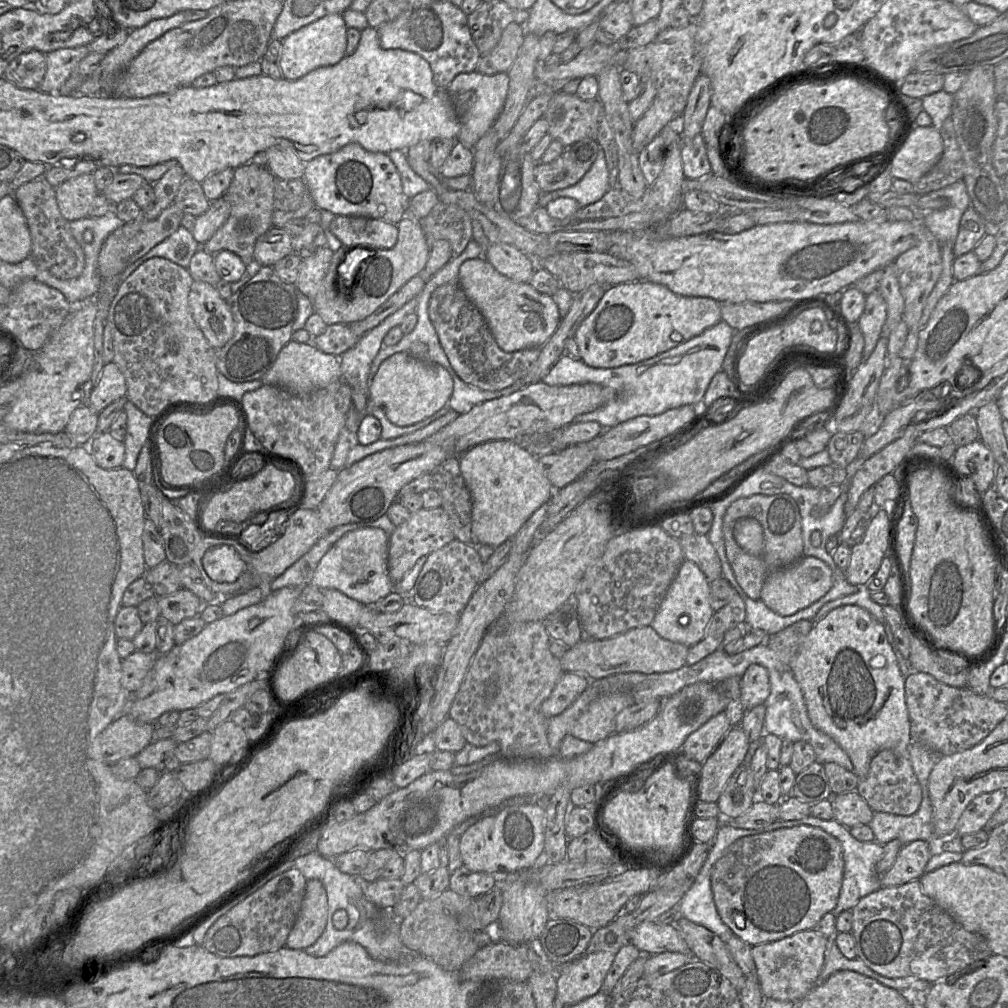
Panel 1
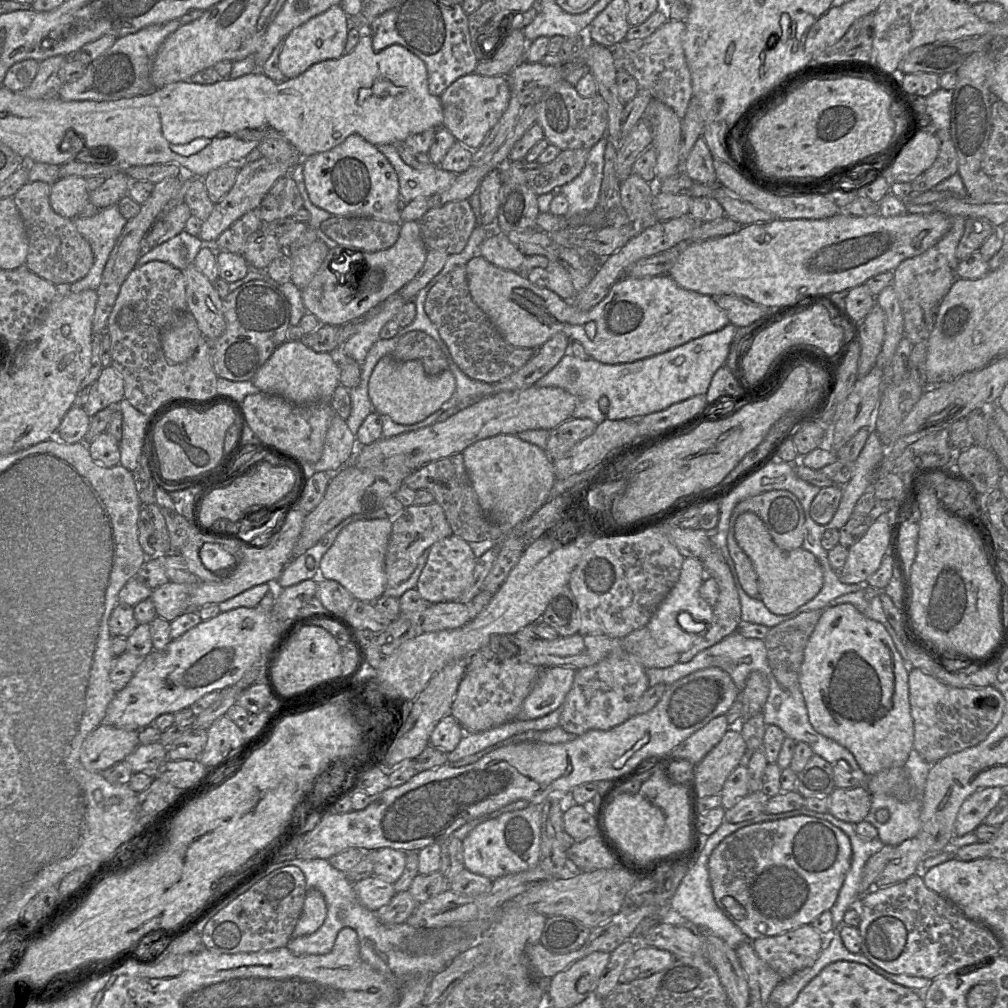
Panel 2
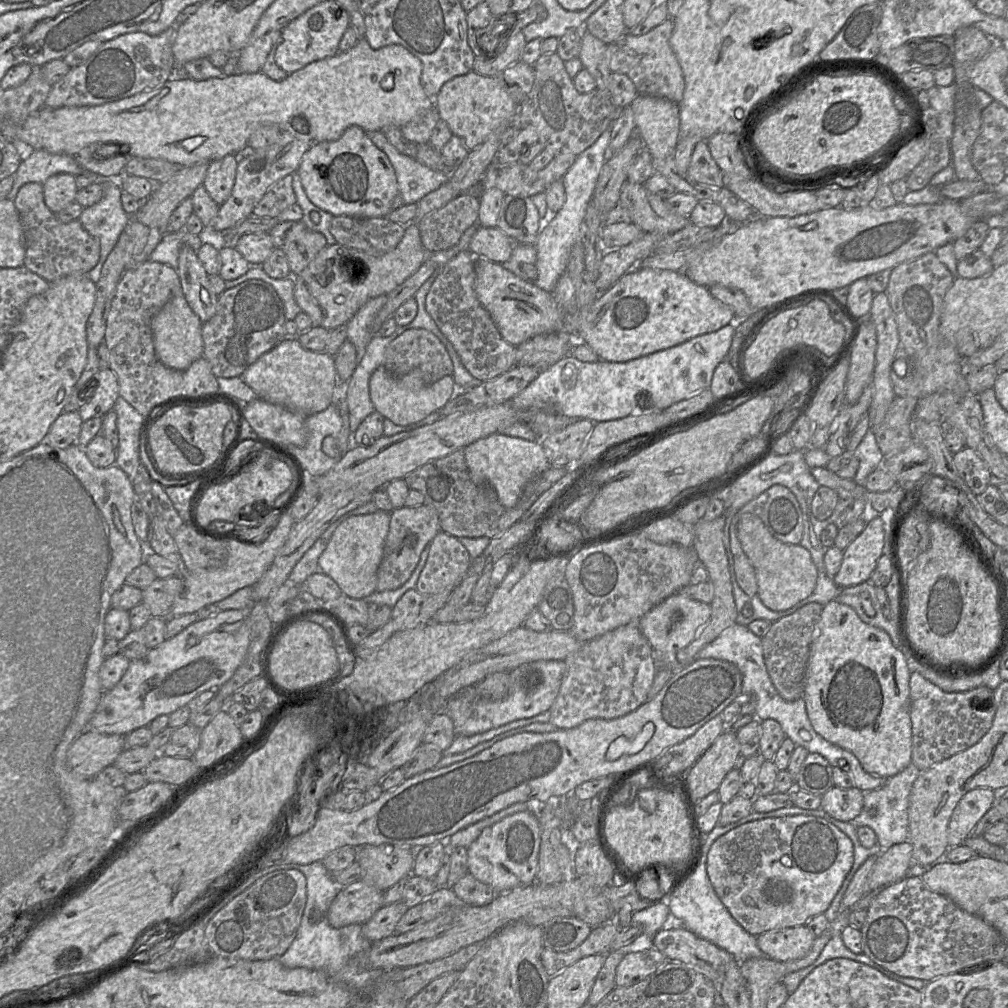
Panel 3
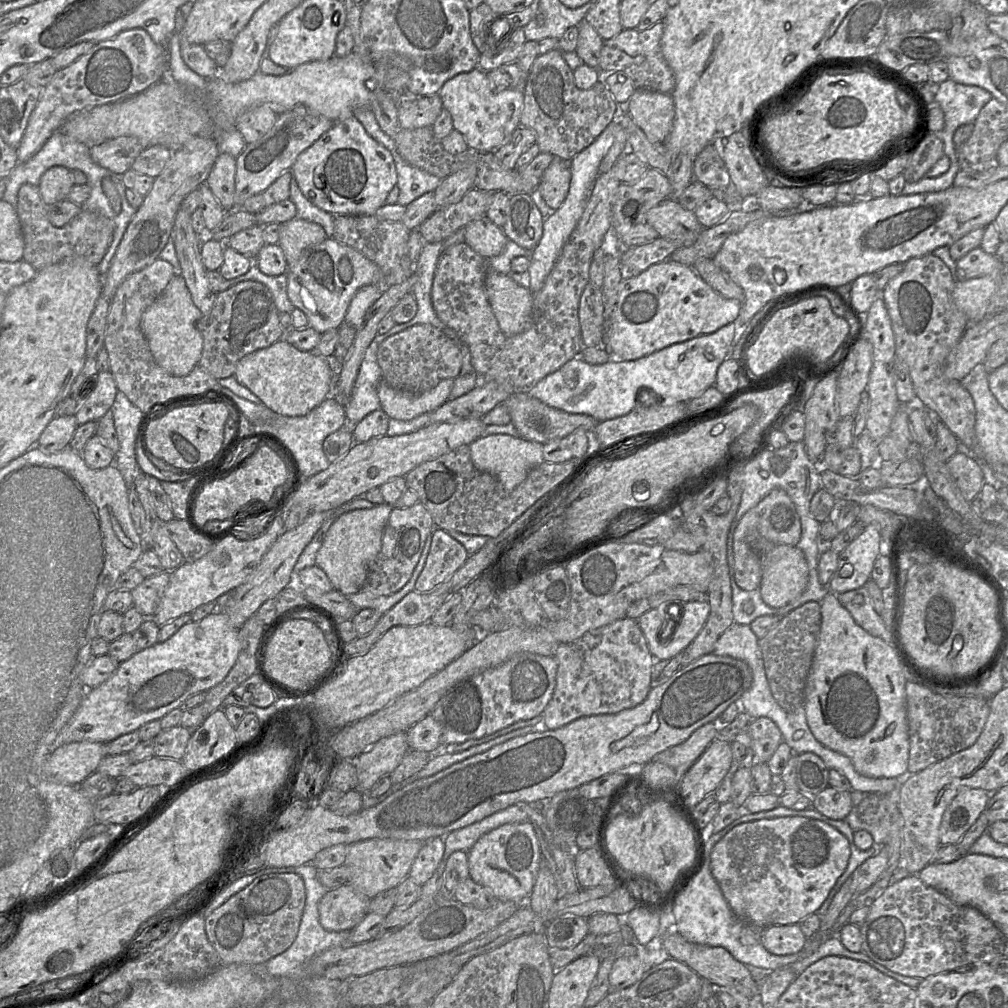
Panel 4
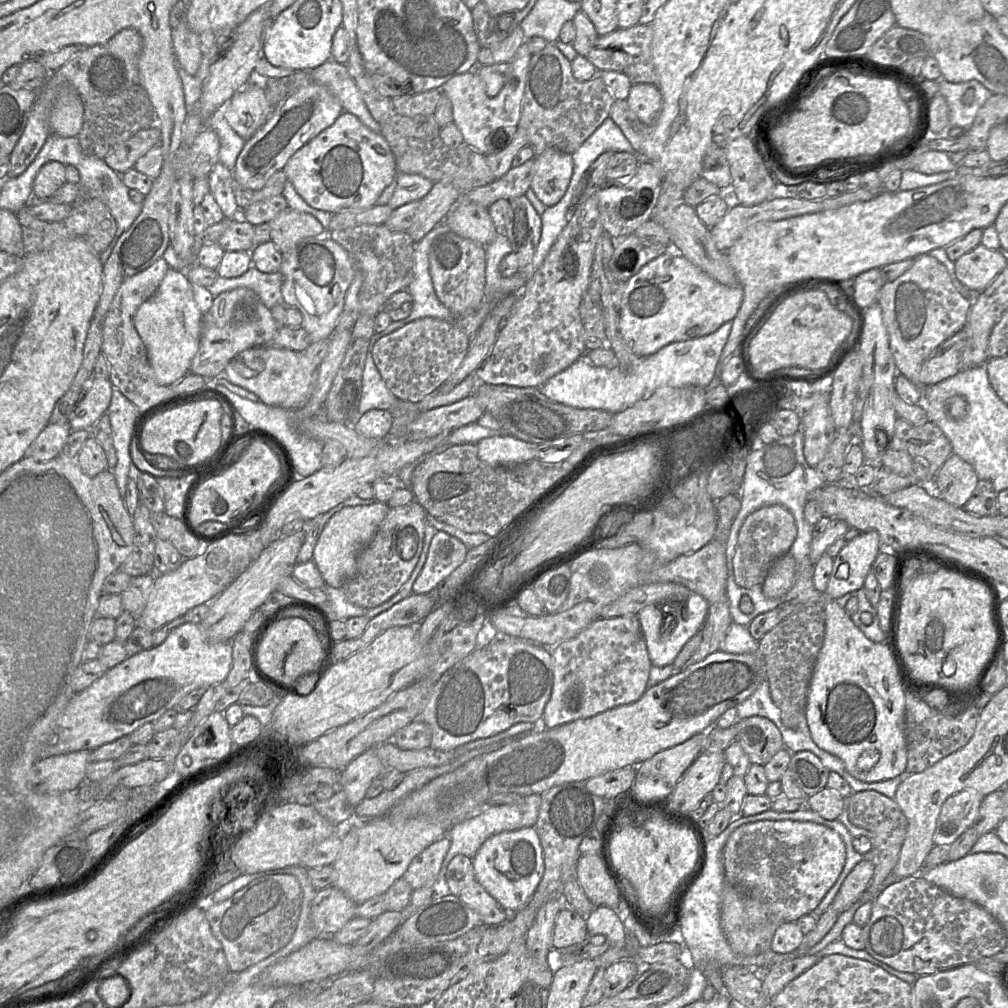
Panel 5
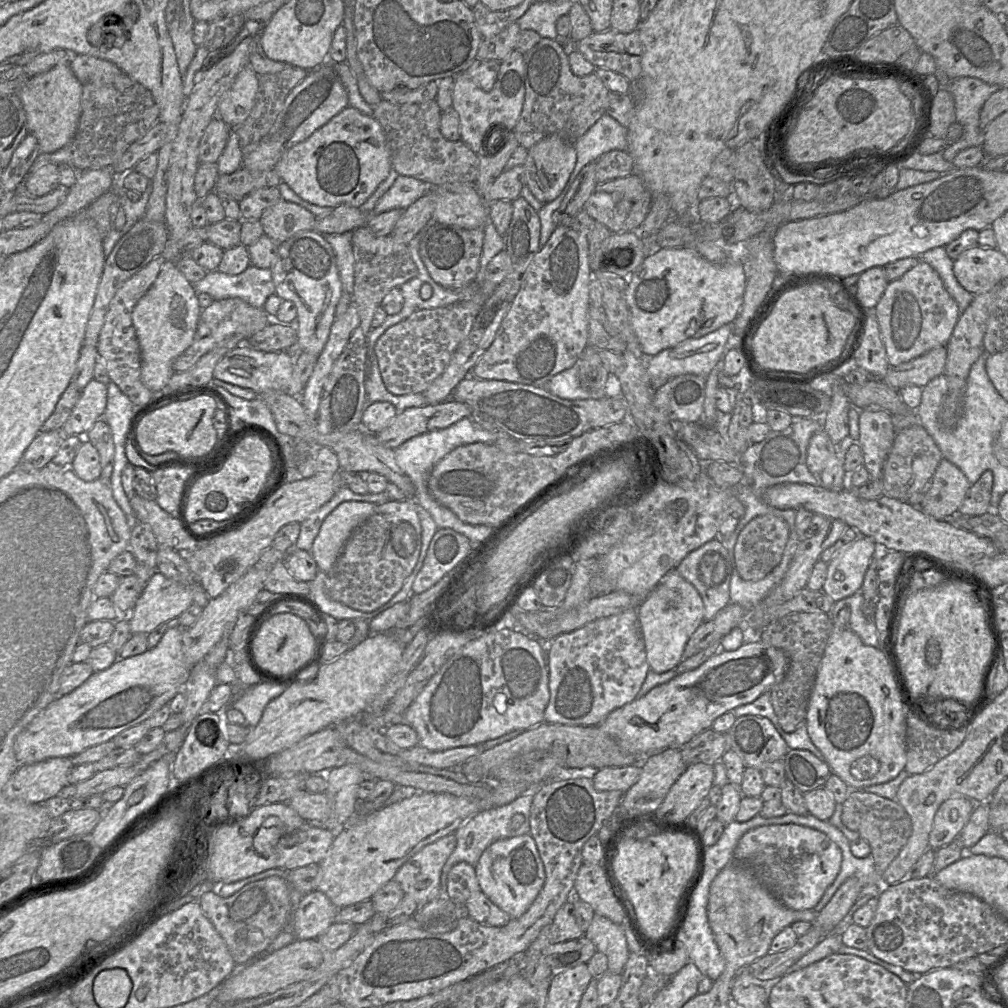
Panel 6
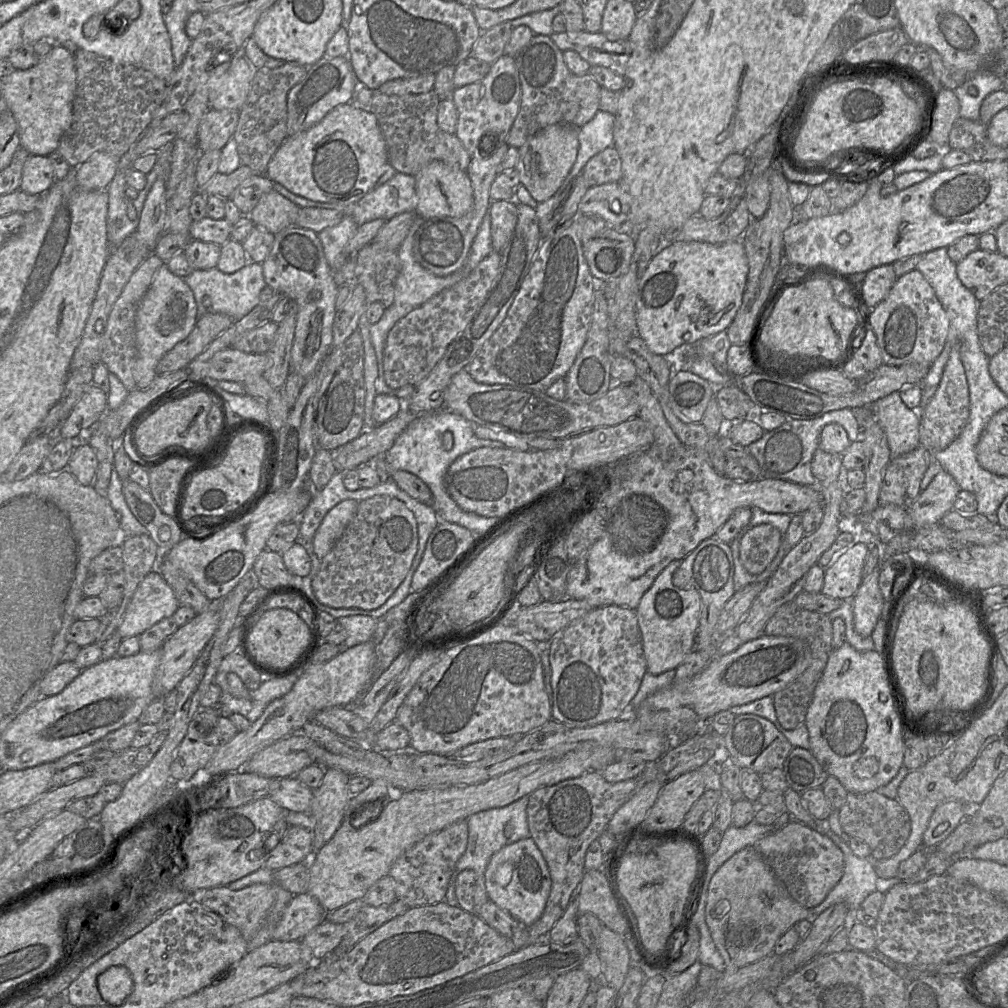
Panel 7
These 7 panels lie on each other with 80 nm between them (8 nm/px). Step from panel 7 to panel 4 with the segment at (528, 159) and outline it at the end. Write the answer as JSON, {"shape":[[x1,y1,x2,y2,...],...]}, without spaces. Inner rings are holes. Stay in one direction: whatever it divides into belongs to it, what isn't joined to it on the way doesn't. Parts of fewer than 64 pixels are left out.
{"shape":[[554,157,543,172,537,189,546,204,557,210,565,201,571,181,569,161]]}

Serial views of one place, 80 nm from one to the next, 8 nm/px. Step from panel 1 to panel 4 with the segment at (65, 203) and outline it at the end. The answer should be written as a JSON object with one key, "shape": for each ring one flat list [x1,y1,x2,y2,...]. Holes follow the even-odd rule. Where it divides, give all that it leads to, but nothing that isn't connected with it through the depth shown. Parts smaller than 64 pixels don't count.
{"shape":[[54,166,42,175,38,187,43,201,51,205,67,199,73,185,71,171,63,166]]}

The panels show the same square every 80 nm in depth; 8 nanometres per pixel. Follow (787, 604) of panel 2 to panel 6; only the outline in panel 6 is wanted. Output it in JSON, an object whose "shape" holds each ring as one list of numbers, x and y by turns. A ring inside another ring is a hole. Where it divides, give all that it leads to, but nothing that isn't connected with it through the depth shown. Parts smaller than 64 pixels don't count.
{"shape":[[772,514,753,518,740,532,734,548,736,570,746,581,759,581,766,577,781,561,790,528,785,520]]}

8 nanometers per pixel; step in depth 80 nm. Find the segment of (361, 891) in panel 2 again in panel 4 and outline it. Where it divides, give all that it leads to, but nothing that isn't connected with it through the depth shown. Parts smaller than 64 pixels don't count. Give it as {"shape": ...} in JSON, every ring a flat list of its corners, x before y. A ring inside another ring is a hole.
{"shape":[[351,885,329,889,318,903,319,922,328,931,350,931,368,914,369,902]]}

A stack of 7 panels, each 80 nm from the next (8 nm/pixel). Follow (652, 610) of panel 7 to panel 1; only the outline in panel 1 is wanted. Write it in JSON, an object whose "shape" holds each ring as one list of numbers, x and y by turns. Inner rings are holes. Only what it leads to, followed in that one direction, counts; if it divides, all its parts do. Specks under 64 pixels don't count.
{"shape":[[684,560,650,625,660,637,690,648,703,639,713,614,714,610,710,604,710,584,706,576,695,563]]}

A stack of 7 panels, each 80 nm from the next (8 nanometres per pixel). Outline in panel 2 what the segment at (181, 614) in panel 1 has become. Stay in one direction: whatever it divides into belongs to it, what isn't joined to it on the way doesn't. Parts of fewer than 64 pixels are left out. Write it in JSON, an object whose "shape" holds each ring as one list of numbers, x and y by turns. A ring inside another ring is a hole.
{"shape":[[169,581,168,583,153,589,150,599,152,600,155,606,157,615,169,622,172,622,174,619,183,614,185,611,197,611,189,610,190,598,192,597,192,595,193,595,192,585]]}

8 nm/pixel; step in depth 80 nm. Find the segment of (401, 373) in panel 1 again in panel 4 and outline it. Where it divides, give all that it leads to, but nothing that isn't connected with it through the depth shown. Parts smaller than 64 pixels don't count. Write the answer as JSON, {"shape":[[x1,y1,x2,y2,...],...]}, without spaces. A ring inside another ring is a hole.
{"shape":[[446,378,428,391,412,393,393,388,385,380,381,380,377,386,377,394,381,409,390,418,411,420,433,412,448,401,453,384,454,379]]}

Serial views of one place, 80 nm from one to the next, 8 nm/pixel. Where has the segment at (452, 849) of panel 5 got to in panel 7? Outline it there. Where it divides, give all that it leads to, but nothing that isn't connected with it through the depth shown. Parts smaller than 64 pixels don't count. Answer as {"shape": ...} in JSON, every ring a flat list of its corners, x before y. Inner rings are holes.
{"shape":[[529,795,522,796,518,800,504,807,492,808,472,814,467,819,468,825,468,842,464,854,457,861,453,874,451,876,448,889,445,895,445,902,451,906,458,906,455,894,455,884,457,875,465,870,470,869,478,875,484,875,486,867,491,857,502,849,504,846,529,838,529,826,527,821,527,805]]}

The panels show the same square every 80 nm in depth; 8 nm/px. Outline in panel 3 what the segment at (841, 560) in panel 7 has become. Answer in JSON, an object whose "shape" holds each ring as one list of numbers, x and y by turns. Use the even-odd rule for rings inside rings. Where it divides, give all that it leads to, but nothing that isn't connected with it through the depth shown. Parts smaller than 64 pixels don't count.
{"shape":[[868,514,865,529,843,551,841,566,833,577,840,588,870,580,878,559,884,554,885,529,880,514]]}

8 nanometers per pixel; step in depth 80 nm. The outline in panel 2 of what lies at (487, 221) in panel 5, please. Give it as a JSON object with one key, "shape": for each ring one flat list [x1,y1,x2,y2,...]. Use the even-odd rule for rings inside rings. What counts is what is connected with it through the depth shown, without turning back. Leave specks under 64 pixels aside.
{"shape":[[492,231,483,241,480,256,501,269,517,273,526,257,505,234,497,231]]}

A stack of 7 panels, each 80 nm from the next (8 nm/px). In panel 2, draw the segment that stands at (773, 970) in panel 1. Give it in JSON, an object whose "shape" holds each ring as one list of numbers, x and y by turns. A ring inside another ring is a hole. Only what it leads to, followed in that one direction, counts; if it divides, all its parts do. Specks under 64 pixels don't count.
{"shape":[[811,924,783,934,751,941,761,960,785,980,812,966,825,946,826,939]]}

